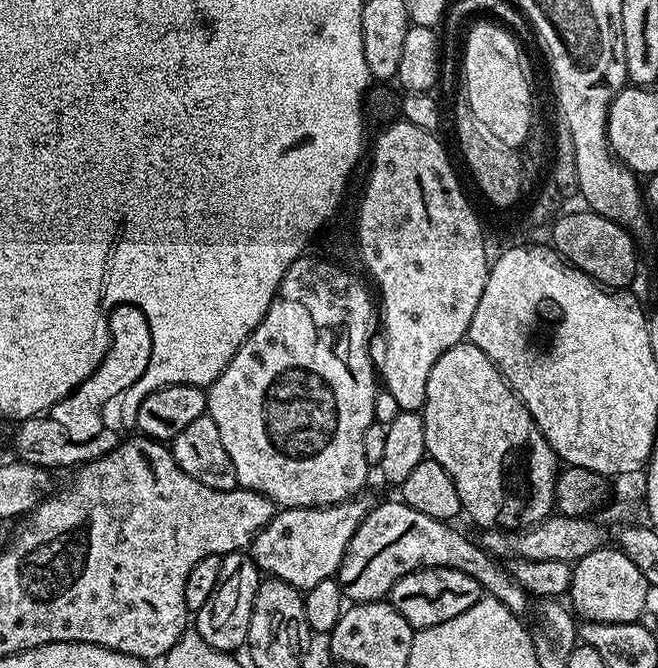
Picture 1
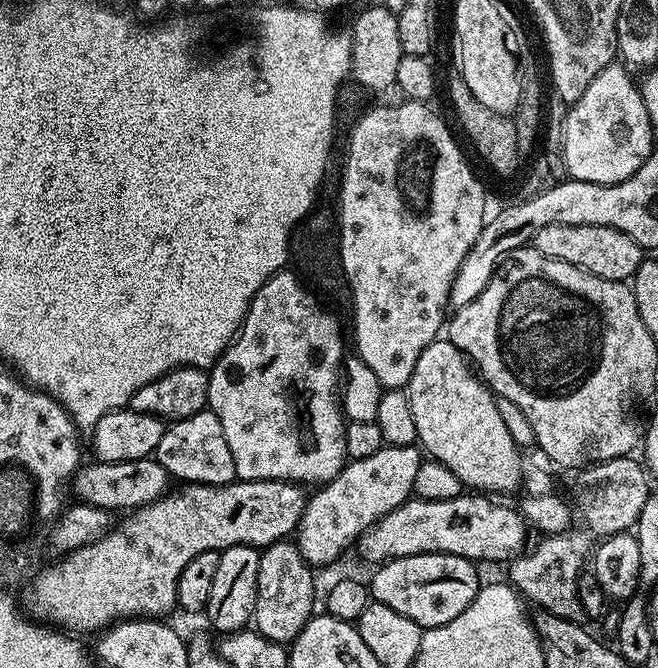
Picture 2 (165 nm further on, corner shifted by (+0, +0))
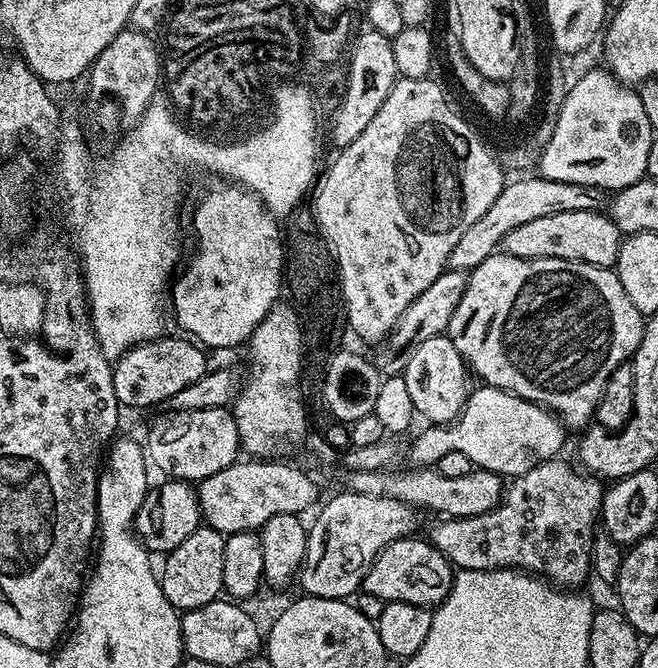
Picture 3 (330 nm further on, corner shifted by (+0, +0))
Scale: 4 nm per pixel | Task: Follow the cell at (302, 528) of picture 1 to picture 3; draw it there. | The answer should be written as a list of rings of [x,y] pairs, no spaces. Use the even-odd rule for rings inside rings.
[[[479,387],[467,393],[464,408],[451,424],[424,426],[428,428],[417,434],[408,452],[409,465],[435,466],[450,450],[459,450],[476,468],[496,472],[501,478],[515,478],[561,455],[566,428],[547,408],[501,388]]]

